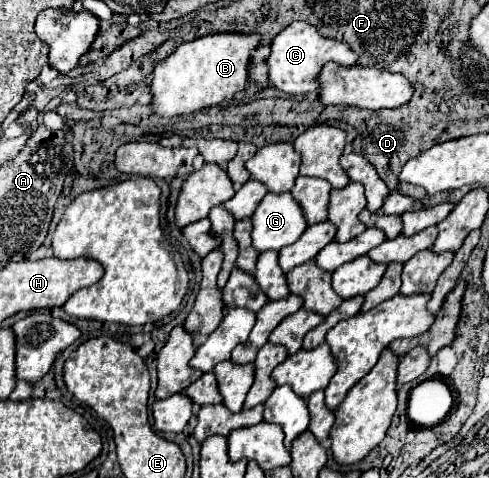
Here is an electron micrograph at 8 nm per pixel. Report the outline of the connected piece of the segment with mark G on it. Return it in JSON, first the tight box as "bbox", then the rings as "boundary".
{"bbox":[251,192,307,252],"boundary":[[[291,192],[267,194],[251,216],[251,240],[257,252],[281,250],[293,244],[307,228],[303,212]]]}

